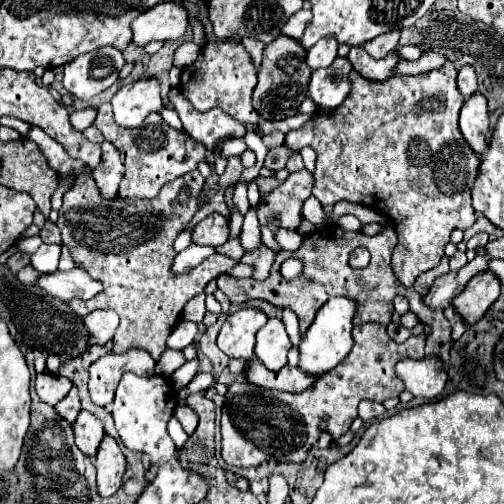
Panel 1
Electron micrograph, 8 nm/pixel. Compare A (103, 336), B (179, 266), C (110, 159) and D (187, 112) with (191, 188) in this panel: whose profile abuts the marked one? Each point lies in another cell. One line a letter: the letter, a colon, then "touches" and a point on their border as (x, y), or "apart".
A: touches (112, 310)
B: touches (187, 270)
C: touches (98, 189)
D: touches (199, 192)

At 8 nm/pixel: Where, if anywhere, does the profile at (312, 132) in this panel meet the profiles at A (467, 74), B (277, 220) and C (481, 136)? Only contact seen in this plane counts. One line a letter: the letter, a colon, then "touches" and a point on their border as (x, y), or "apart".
A: touches (457, 86)
B: touches (313, 183)
C: touches (461, 132)

